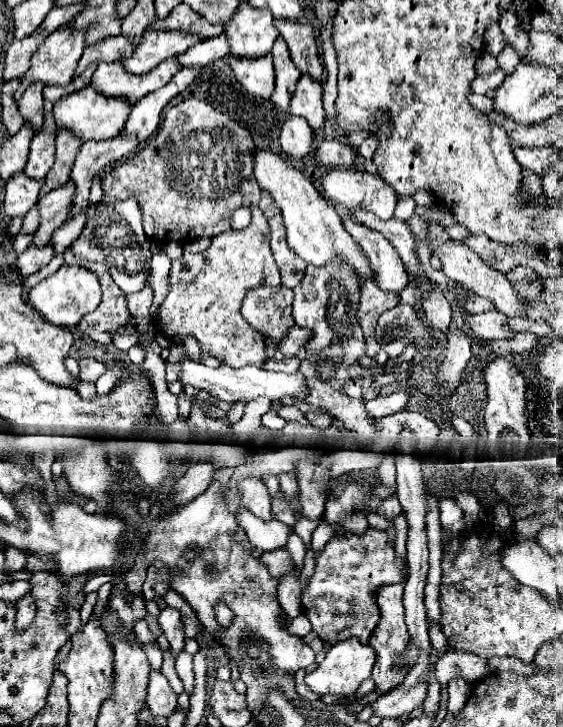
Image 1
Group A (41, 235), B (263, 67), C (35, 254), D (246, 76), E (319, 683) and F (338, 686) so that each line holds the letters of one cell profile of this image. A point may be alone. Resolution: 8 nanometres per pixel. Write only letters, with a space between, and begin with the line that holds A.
A
B D
C
E F

